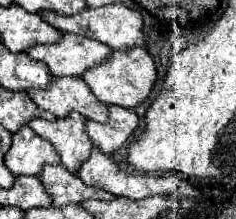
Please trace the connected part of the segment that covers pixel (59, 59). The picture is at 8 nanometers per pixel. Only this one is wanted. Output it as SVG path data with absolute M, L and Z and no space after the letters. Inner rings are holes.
M64 34L58 44L34 46L28 54L36 60L46 62L52 76L80 78L92 66L104 64L112 56L112 48L106 48L98 40Z

